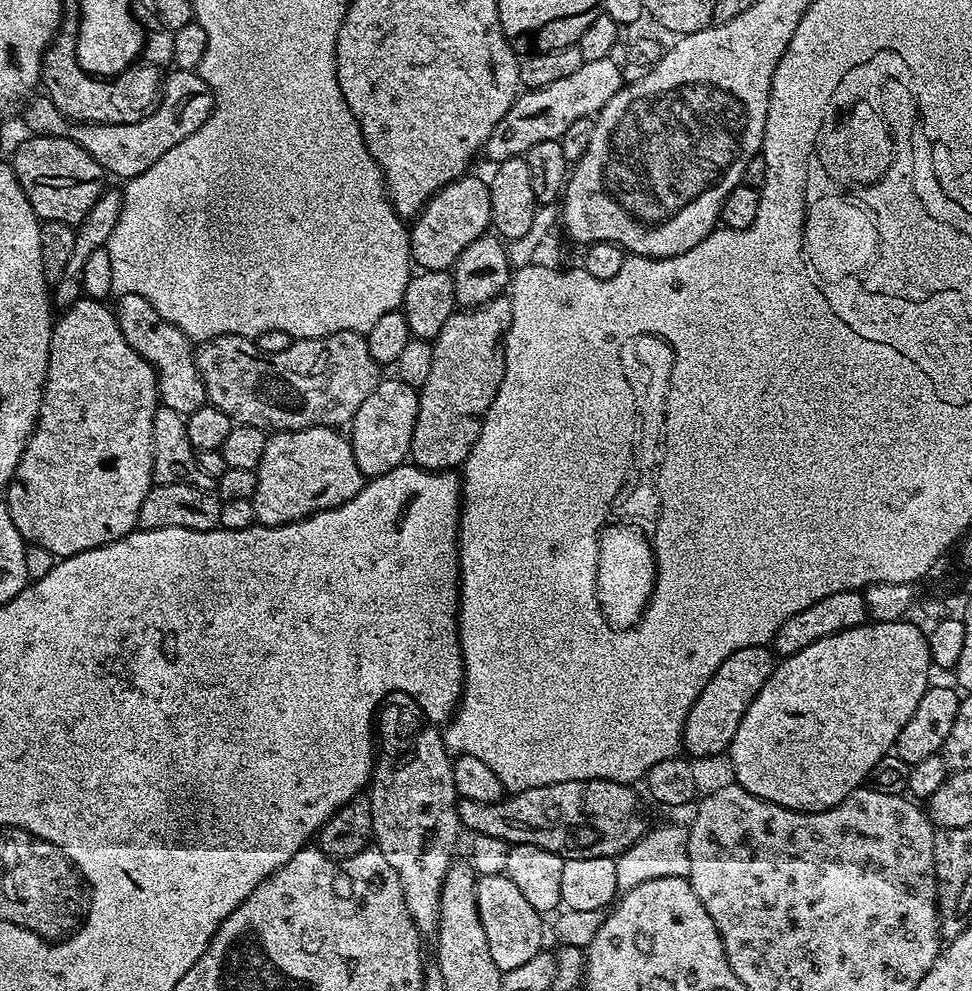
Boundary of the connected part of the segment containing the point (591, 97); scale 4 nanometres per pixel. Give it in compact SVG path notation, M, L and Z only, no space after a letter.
M609 58L598 62L584 62L567 78L553 82L551 86L529 88L521 91L515 102L506 110L506 118L494 126L494 130L486 145L486 156L492 162L508 160L511 156L524 156L530 146L538 146L538 142L559 140L562 134L578 118L595 117L602 111L606 102L618 94L618 90L625 85L621 65Z

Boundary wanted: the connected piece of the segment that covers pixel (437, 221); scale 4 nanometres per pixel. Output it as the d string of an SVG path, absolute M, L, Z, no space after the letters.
M472 175L459 176L454 182L439 188L424 203L420 215L411 221L412 258L417 269L425 272L451 269L462 250L492 228L489 181Z

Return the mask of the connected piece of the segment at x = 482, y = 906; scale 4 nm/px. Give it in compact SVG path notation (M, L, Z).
M508 875L479 877L476 881L476 905L482 930L486 932L486 943L490 946L490 958L494 958L494 966L498 966L501 973L518 970L518 966L530 962L530 958L545 947L541 913L526 902L522 890L514 886Z

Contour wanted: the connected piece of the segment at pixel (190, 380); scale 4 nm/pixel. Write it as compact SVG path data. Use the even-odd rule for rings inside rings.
M126 294L120 296L117 301L117 304L114 304L116 321L126 342L130 342L130 346L134 346L134 350L138 350L138 354L142 354L142 358L146 358L146 362L150 362L150 366L156 372L156 388L160 391L159 403L185 418L194 410L198 410L202 405L208 403L206 386L202 382L200 371L196 365L194 344L189 340L187 334L178 330L178 326L166 322L166 318L162 318L162 314L158 314L158 310L154 310L154 306L150 306L150 302L146 302L146 298L142 298L142 294Z

